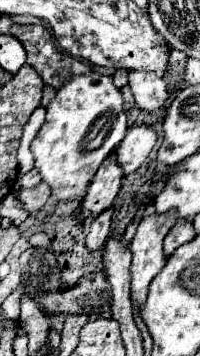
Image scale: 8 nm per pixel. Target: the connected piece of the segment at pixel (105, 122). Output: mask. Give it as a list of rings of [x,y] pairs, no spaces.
[[[93,70],[91,74],[69,78],[49,102],[45,122],[31,142],[35,168],[59,200],[81,198],[101,162],[119,146],[125,132],[127,116],[123,96],[121,90],[115,88],[113,76]]]

